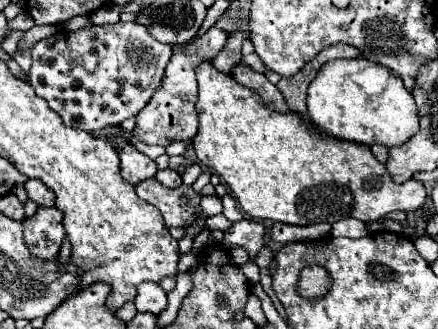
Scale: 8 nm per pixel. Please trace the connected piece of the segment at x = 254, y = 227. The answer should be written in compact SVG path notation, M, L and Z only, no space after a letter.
M243 218L235 222L223 236L223 246L227 248L237 248L243 246L249 252L249 260L255 262L259 250L263 248L263 238L265 238L265 224L255 218Z

